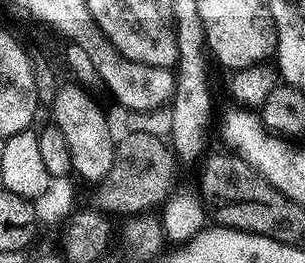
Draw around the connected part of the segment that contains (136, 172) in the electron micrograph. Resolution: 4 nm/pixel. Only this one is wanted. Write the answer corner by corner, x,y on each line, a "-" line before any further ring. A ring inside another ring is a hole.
133,131
120,136
116,144
117,156
111,165
111,173
96,184
96,210
110,216
132,217
152,212
160,208
174,190
173,167
175,156
170,144
164,138
152,135
149,131
-
162,139
162,140
161,140

